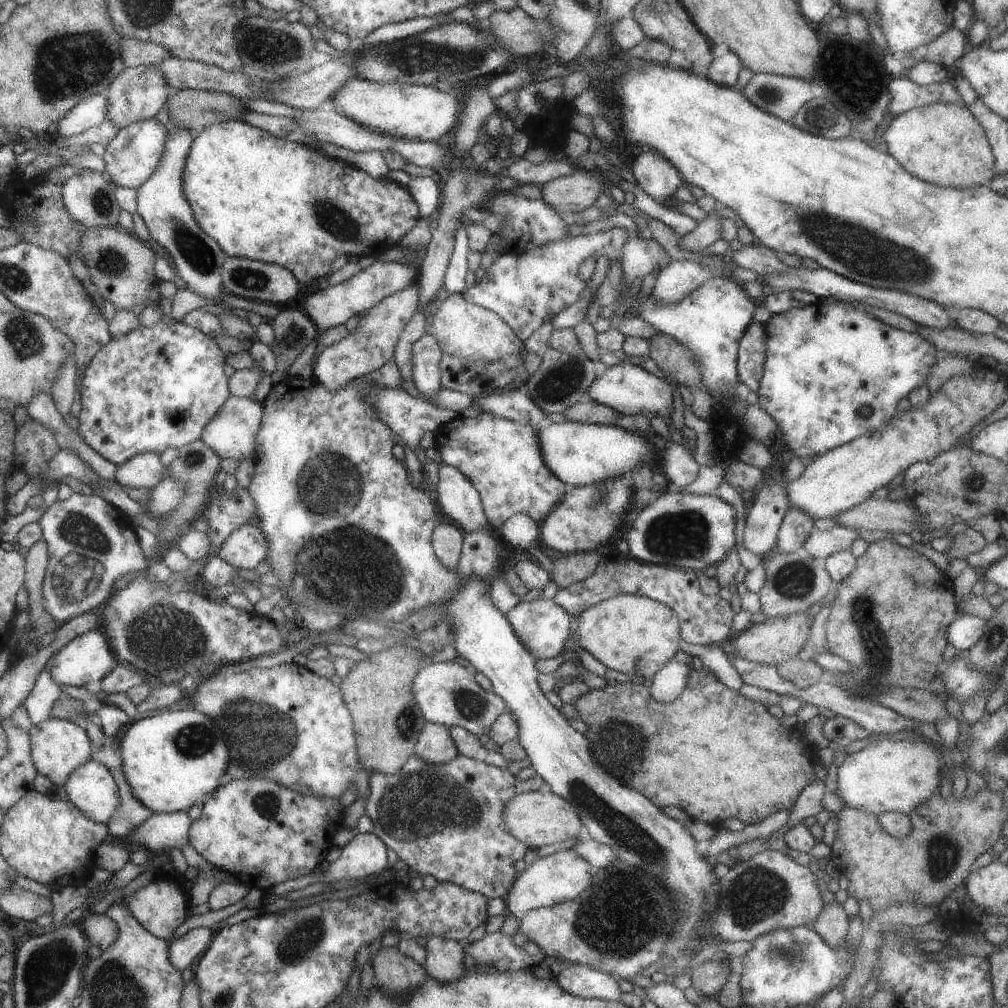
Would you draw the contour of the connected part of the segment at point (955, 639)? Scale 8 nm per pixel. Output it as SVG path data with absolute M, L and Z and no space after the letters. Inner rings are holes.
M964 613L958 614L946 626L947 644L952 645L958 651L967 652L982 639L984 626L986 626L984 618Z

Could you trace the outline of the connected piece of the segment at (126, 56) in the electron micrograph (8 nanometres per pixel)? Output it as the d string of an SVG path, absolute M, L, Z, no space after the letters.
M124 38L118 46L120 46L118 50L120 50L125 67L156 64L156 62L170 58L170 50L167 50L164 46L159 46L156 42Z

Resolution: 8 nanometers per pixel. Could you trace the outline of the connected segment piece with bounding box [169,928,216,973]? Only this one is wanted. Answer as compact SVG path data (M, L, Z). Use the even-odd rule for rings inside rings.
M194 928L173 941L169 948L170 964L182 973L190 967L193 960L196 960L204 950L208 949L215 934L216 928Z

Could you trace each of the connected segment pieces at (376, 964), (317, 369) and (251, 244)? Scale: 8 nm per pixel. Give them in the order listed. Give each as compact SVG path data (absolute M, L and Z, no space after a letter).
M396 946L379 948L373 960L373 969L377 986L398 996L406 996L410 990L426 982L425 969L410 956L400 954Z
M414 282L406 286L406 290L398 290L396 294L390 294L380 304L372 306L372 309L361 314L360 322L354 331L316 356L313 364L315 378L322 382L322 386L326 386L329 392L336 392L352 378L359 378L379 370L394 357L401 333L418 310L418 298L420 298L420 290L418 283Z
M245 121L216 122L216 124L204 128L195 136L182 174L182 192L184 192L184 198L186 198L186 202L188 202L190 210L192 210L194 220L196 220L198 226L220 246L226 257L248 258L264 262L264 264L282 266L302 284L330 276L332 273L331 263L340 256L357 256L367 260L376 258L386 248L399 245L400 240L404 238L404 234L410 228L414 228L420 218L420 210L412 194L406 187L392 182L390 178L372 178L370 174L366 174L364 170L360 170L355 165L346 163L342 159L332 158L332 156L328 156L328 154L312 145L289 142L274 136L270 132L255 128Z

